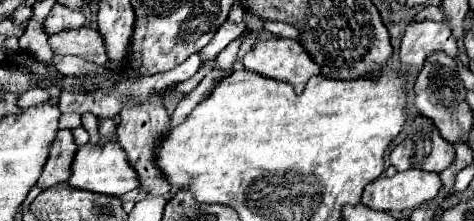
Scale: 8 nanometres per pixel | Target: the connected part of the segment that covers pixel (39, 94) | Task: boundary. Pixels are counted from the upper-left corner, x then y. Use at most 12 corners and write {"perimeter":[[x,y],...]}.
{"perimeter":[[35,87],[19,95],[17,104],[23,110],[46,102],[49,93]]}

